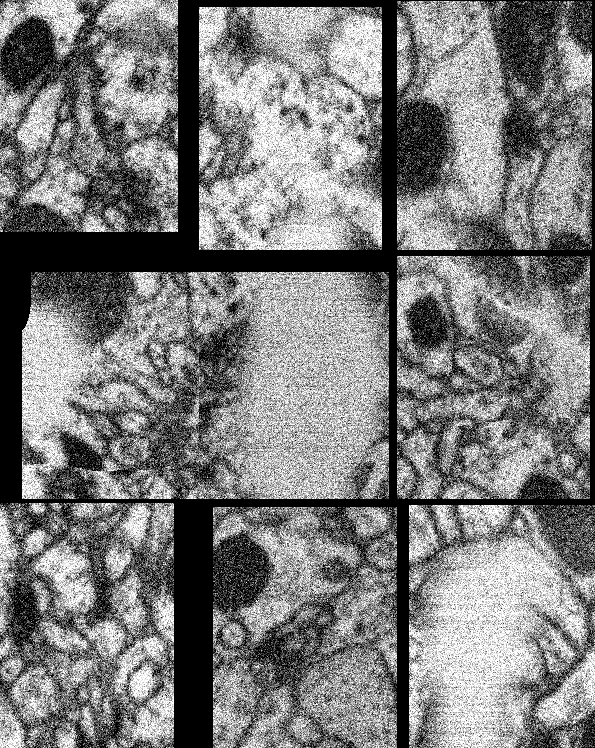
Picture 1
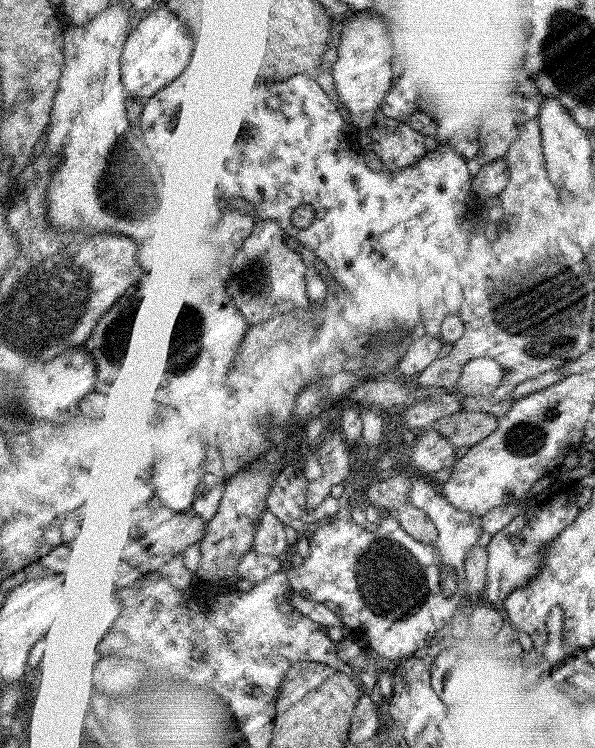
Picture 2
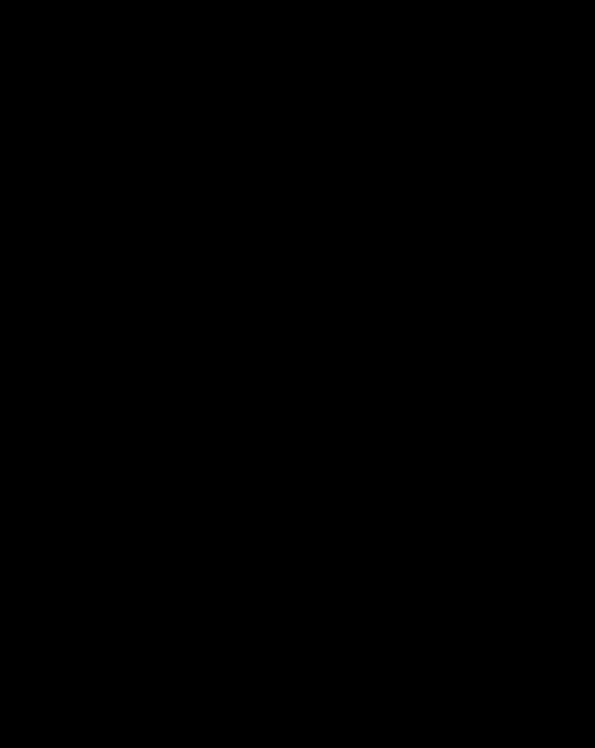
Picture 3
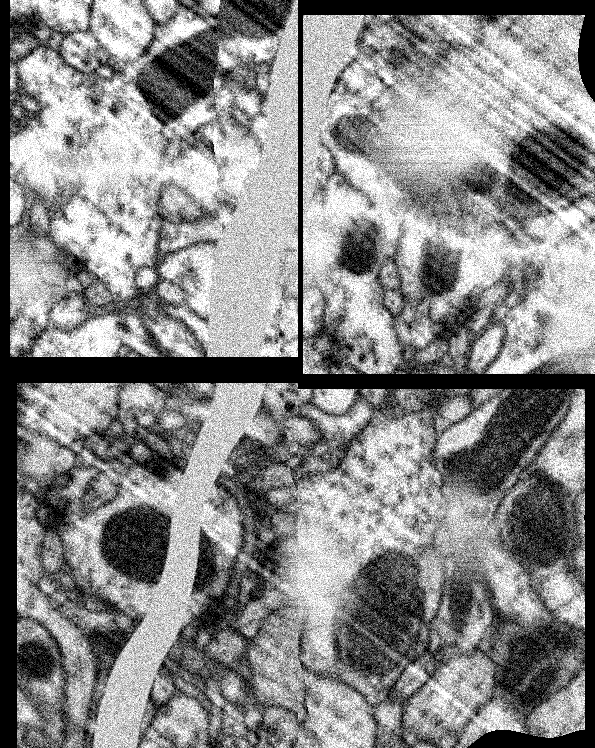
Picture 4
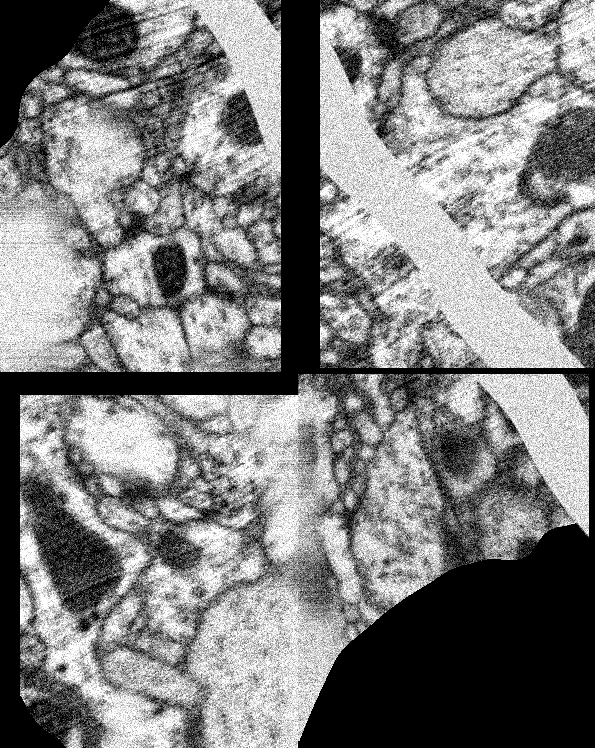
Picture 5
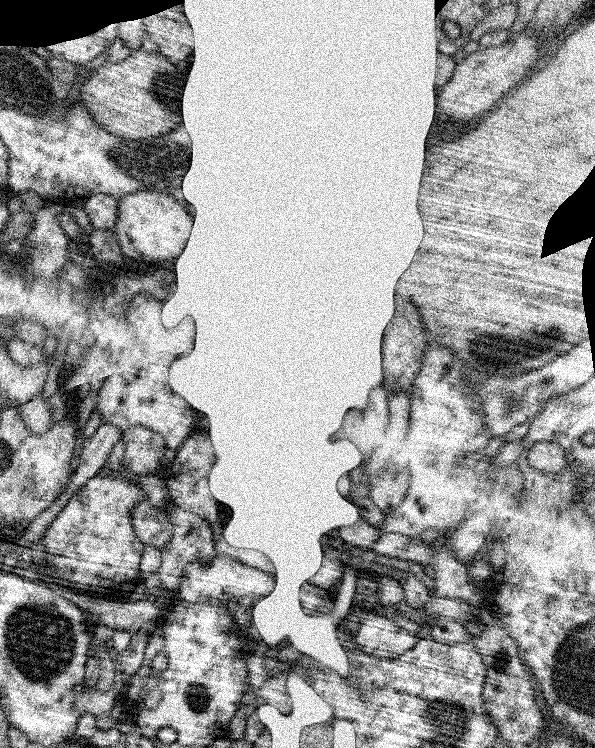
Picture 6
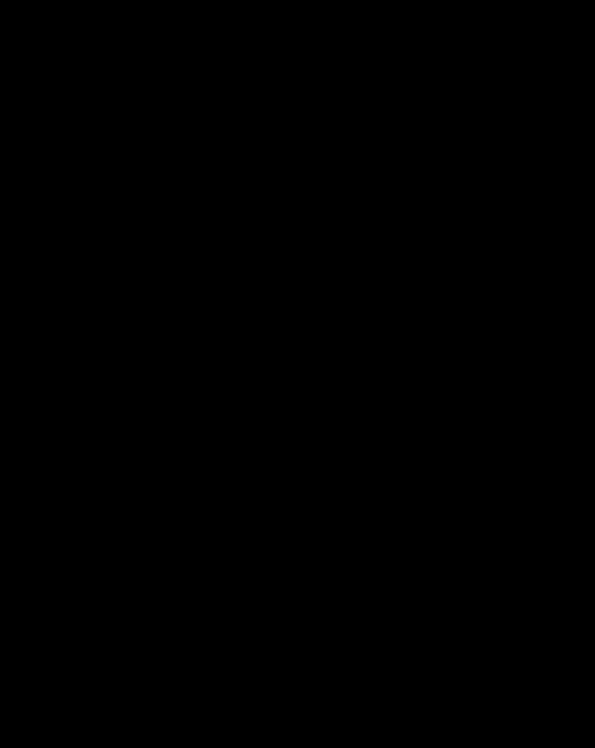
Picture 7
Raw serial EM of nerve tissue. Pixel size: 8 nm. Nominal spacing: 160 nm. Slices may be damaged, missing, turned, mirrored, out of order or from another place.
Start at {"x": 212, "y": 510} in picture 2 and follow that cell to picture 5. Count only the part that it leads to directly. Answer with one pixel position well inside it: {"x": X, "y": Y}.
{"x": 268, "y": 342}

